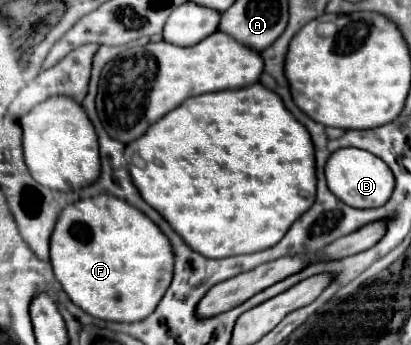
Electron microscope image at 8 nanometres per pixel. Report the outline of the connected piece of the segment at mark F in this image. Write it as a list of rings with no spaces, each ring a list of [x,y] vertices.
[[[112,195],[82,199],[60,213],[60,221],[50,237],[50,261],[56,279],[74,305],[96,319],[118,323],[136,323],[152,315],[172,283],[174,267],[172,245],[168,245],[160,229],[144,213]]]

